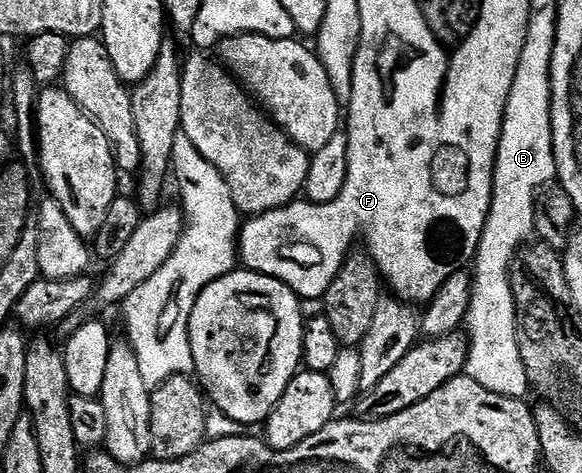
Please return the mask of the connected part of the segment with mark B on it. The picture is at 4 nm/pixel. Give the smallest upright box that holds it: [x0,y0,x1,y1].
[466,48,556,397]

